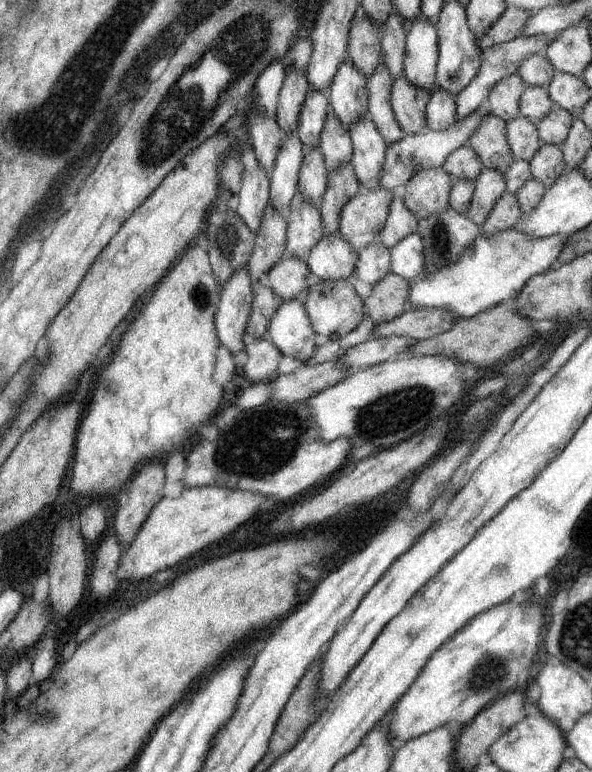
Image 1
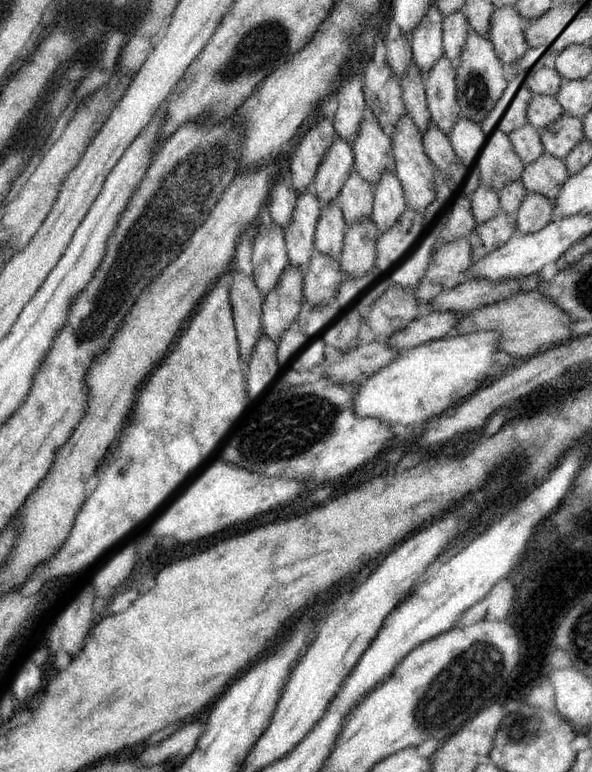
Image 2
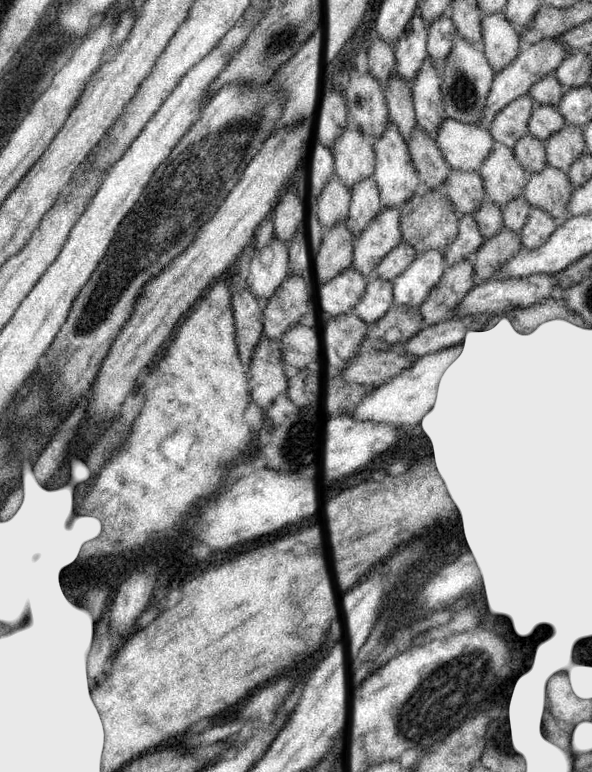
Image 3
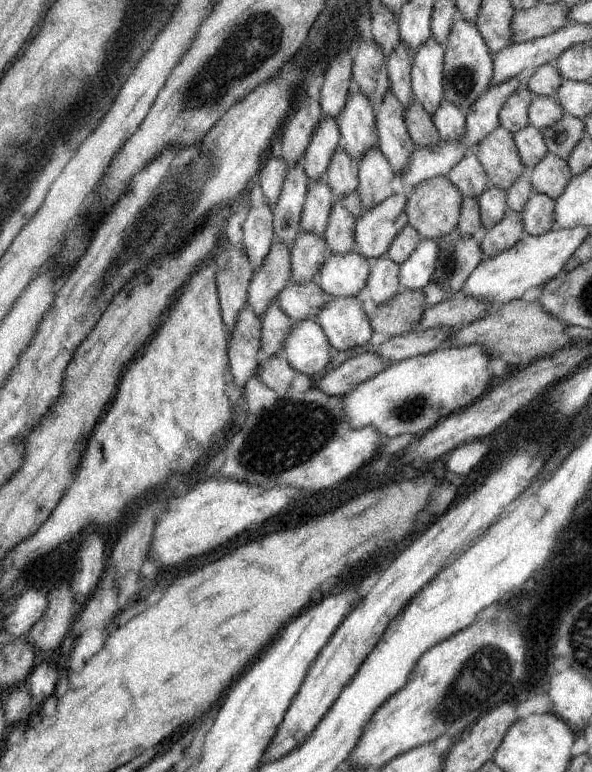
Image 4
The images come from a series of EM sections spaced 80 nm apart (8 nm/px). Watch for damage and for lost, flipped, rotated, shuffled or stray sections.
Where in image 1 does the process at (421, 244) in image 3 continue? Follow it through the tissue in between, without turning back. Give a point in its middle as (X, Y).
(427, 193)

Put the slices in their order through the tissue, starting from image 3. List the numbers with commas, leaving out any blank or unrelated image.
3, 2, 4, 1

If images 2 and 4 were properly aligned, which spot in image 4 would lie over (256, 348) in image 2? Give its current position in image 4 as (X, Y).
(243, 337)

